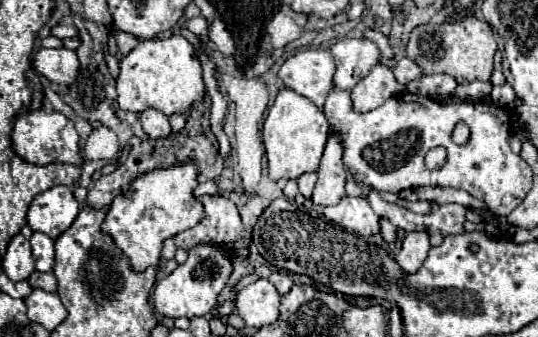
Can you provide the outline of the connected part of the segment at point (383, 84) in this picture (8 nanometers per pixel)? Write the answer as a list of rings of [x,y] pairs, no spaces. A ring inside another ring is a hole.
[[[378,63],[354,89],[352,89],[352,103],[356,111],[372,111],[374,107],[382,105],[388,97],[396,93],[406,93],[406,85],[398,83],[392,69]]]

